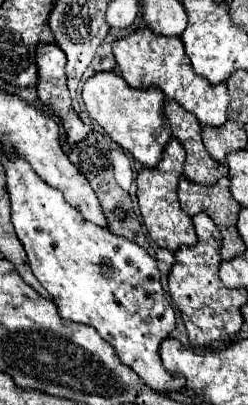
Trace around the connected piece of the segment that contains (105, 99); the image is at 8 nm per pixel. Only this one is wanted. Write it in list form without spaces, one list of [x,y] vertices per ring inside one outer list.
[[[100,71],[84,83],[82,99],[88,113],[122,149],[132,153],[132,157],[142,165],[156,167],[166,143],[172,139],[172,131],[164,115],[166,97],[158,89],[148,87],[146,91],[138,91],[130,87],[116,71]]]

